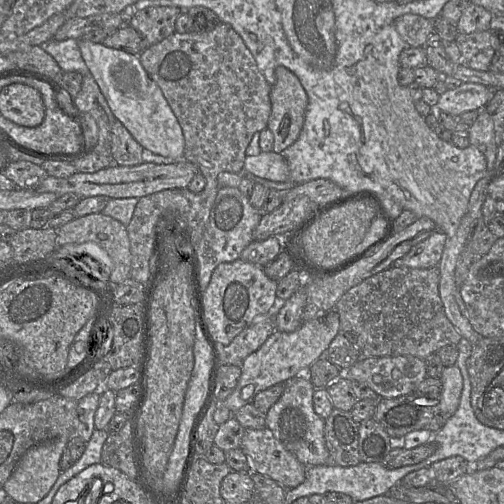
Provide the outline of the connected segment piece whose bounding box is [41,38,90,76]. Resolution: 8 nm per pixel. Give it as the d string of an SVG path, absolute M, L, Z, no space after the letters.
M70 38L63 41L52 39L41 47L55 59L62 71L78 72L82 76L90 74L77 39Z

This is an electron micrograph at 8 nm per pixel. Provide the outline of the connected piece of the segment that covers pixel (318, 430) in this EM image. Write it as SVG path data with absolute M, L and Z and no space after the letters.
M307 375L294 376L284 382L285 388L279 400L266 413L265 427L274 437L305 466L330 464L330 456L325 446L325 420L313 408L315 387Z

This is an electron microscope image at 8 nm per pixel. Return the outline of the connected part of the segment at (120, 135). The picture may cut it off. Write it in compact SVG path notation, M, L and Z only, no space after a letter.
M116 119L111 128L111 154L115 164L119 166L142 164L143 149L127 128Z

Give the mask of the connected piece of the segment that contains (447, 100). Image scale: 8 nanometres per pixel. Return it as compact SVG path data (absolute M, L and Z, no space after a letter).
M462 83L455 89L447 89L435 106L436 109L456 117L464 112L479 110L492 99L495 88L477 83Z

